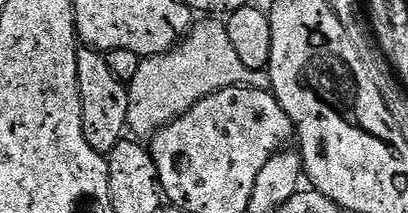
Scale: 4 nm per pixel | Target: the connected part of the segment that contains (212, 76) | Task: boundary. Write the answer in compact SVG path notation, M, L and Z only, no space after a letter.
M217 17L202 19L205 19L202 23L201 20L194 22L193 30L167 53L142 58L135 77L127 84L129 89L127 128L138 140L152 140L153 136L163 130L167 124L188 113L199 101L203 101L216 91L222 91L228 87L250 87L260 91L272 91L273 86L268 70L252 71L243 65L243 61L235 53L235 48L231 46L231 37L227 37L224 22Z

